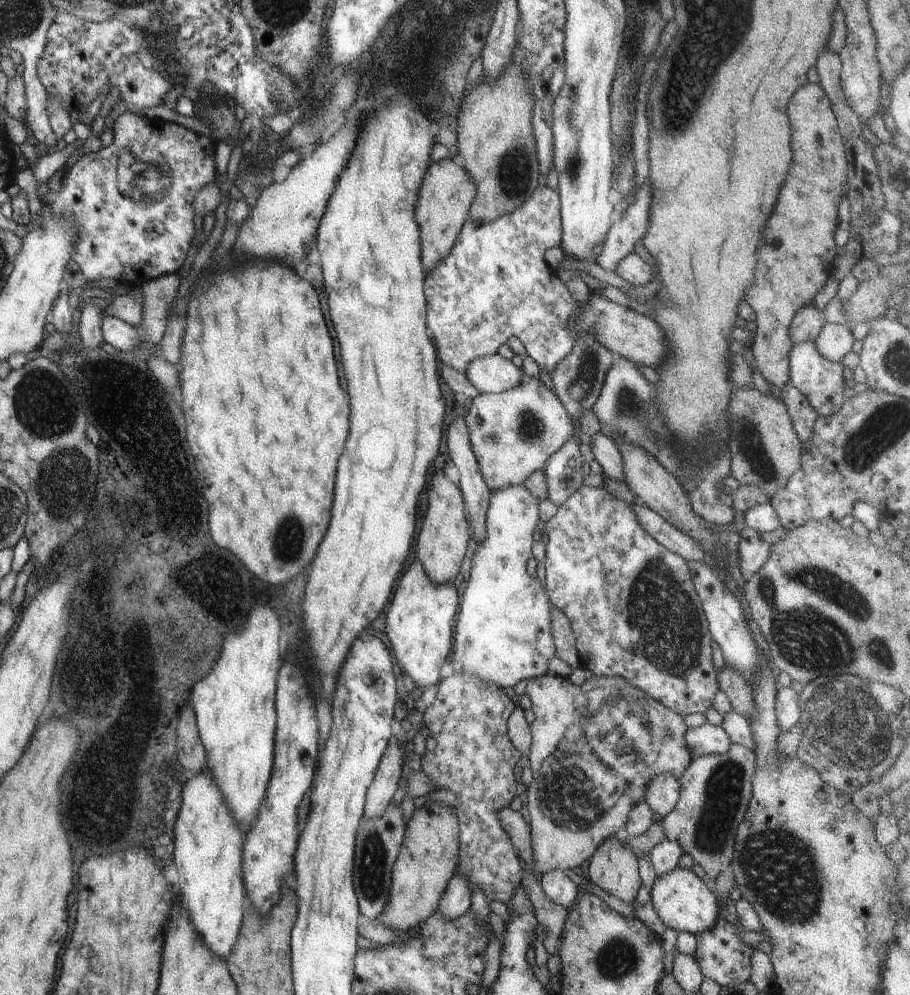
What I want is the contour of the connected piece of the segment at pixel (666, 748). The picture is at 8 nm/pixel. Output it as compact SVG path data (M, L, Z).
M545 673L536 677L525 679L525 690L532 702L532 712L535 714L534 720L530 723L530 747L528 761L532 772L532 780L525 792L528 798L530 841L532 852L532 871L536 875L542 875L553 869L577 869L581 862L593 854L597 845L613 833L622 834L627 814L631 807L639 801L644 800L646 784L648 780L658 772L665 771L673 774L675 778L681 776L686 764L690 761L690 752L684 739L686 731L683 717L663 707L656 700L647 696L638 688L632 687L621 677L595 677L577 687L573 685L567 677L555 673Z

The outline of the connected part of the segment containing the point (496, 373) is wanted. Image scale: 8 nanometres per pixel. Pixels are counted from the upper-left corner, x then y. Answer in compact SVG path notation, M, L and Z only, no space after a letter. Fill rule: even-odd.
M499 353L470 360L465 375L480 393L503 392L523 379L522 370Z

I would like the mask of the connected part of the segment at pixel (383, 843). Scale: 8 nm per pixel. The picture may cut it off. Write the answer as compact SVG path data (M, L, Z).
M391 802L385 807L381 816L373 817L372 819L363 818L361 820L361 827L357 827L352 868L352 885L358 902L358 912L363 914L363 916L367 916L367 918L377 918L388 903L392 881L392 864L395 862L397 851L403 840L405 827L406 822L403 821L401 808Z

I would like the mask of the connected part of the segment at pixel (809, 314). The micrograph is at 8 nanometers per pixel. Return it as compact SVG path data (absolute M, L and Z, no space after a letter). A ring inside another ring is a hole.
M814 302L801 305L789 323L789 334L793 343L814 341L825 324L823 313Z

